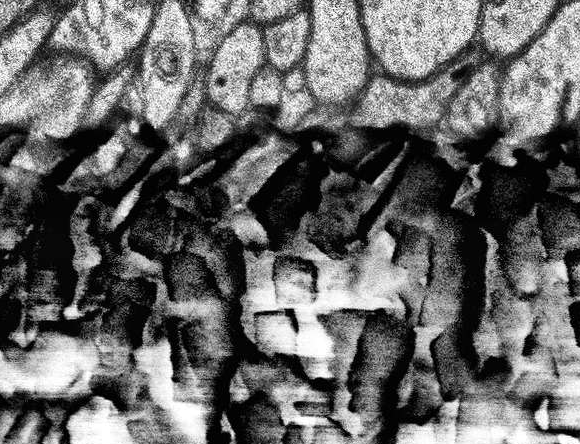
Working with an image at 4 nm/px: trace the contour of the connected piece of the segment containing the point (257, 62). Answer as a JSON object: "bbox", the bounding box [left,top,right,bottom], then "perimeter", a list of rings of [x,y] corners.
{"bbox":[206,20,266,116],"perimeter":[[[249,20],[231,25],[227,30],[227,34],[215,44],[206,66],[206,100],[209,105],[220,108],[220,112],[239,116],[251,108],[248,100],[250,85],[256,72],[266,65],[264,36],[262,27]]]}

